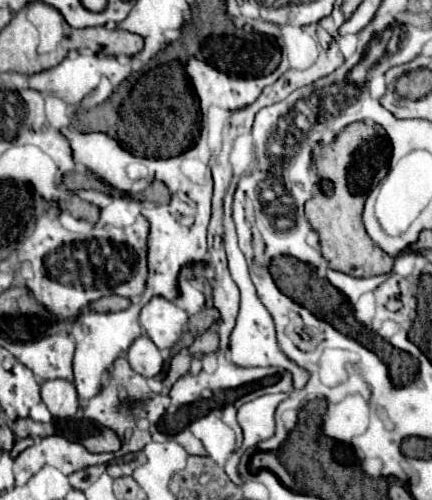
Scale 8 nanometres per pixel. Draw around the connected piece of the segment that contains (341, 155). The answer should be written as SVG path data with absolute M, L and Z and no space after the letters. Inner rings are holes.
M353 122L339 132L339 136L327 144L321 152L321 160L315 160L317 172L321 178L329 178L335 184L333 196L315 196L305 204L305 214L319 234L319 244L323 258L329 262L329 268L351 274L353 268L363 268L363 276L385 274L393 266L393 258L385 254L373 240L367 236L361 212L367 192L387 174L391 156L391 142L385 130L379 124Z

